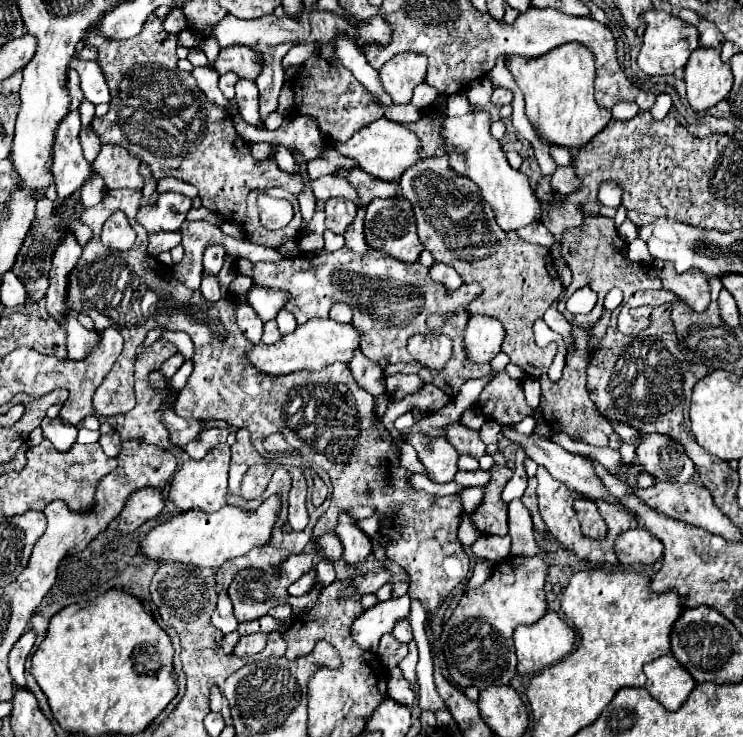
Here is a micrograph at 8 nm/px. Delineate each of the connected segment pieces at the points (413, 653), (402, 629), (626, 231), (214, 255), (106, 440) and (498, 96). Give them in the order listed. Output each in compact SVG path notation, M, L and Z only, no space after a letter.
M408 643L410 647L410 653L404 657L404 661L400 661L400 669L404 673L404 677L412 683L412 687L416 687L416 663L418 663L418 649L416 649L416 643Z
M404 619L404 621L400 621L400 623L396 623L396 627L394 627L394 631L392 631L392 635L398 639L398 641L404 641L404 643L408 643L408 641L412 641L412 629L410 629L410 625L408 625L408 621Z
M626 219L619 227L617 227L617 232L626 242L631 242L638 237L638 227L629 219Z
M212 245L204 251L204 273L206 275L216 275L222 269L226 251L220 245Z
M110 431L108 435L102 435L98 443L108 457L116 457L120 453L120 435L116 435L116 431Z
M496 87L494 93L492 93L492 103L494 105L508 105L508 103L512 103L512 91Z

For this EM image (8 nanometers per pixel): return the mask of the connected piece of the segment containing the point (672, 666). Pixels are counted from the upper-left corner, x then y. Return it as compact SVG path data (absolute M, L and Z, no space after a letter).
M670 653L644 665L644 673L648 677L646 691L668 711L676 711L696 687L696 681Z

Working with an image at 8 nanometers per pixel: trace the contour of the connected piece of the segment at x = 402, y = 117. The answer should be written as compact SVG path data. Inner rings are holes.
M382 102L379 105L385 110L384 115L388 115L390 121L398 121L398 123L412 123L416 119L420 119L420 109L416 109L414 105L392 105L387 107Z

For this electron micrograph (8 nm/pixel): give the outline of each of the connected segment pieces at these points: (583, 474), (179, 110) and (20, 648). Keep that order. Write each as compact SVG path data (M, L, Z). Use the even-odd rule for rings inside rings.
M502 427L502 433L504 433L508 439L512 439L516 445L524 447L524 451L528 453L530 459L534 459L538 465L546 467L554 479L562 481L562 483L568 485L570 489L574 489L574 491L578 491L578 493L584 493L584 495L588 495L590 499L602 497L602 499L606 499L608 503L616 503L616 499L614 499L612 495L608 495L608 491L600 485L598 477L594 475L592 465L590 465L586 459L582 459L580 455L572 455L572 453L568 453L566 449L562 449L560 445L556 445L554 441L546 441L546 439L536 437L536 435L518 435L518 433L512 433L512 431L508 431L508 427Z
M154 15L148 17L144 23L144 31L140 35L128 39L128 41L114 41L104 39L102 35L96 35L92 31L86 31L84 41L88 45L94 45L100 49L100 55L96 59L98 65L106 65L108 71L108 87L110 87L110 111L104 117L92 119L92 129L100 143L110 143L128 149L134 157L140 157L144 163L148 163L152 175L158 179L172 175L180 181L186 181L190 185L196 185L202 197L202 203L212 213L222 213L226 219L244 223L244 211L246 211L246 195L252 189L264 189L264 187L284 187L286 191L298 195L302 191L300 175L288 175L278 169L274 159L256 161L250 155L250 147L244 143L244 139L236 133L232 125L232 117L224 111L214 107L206 101L206 97L196 87L196 81L190 73L182 73L176 67L176 35L168 35L162 27L162 21Z
M28 629L12 647L10 651L10 659L8 659L8 665L10 665L10 675L14 677L14 683L18 687L26 687L26 677L24 677L24 661L32 649L36 641L36 631L34 629Z

